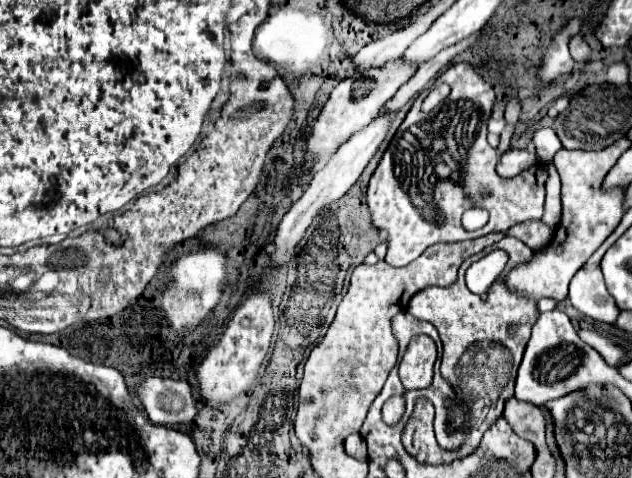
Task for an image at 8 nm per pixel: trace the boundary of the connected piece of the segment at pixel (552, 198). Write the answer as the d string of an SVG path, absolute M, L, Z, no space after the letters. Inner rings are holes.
M552 161L543 163L546 164L548 179L542 220L551 227L557 227L561 217L560 177Z

